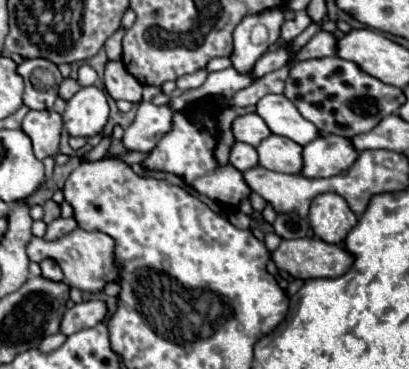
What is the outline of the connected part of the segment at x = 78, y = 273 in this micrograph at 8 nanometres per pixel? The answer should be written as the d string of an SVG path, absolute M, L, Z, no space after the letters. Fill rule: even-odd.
M75 228L73 232L61 236L55 242L47 242L43 238L33 238L27 246L27 256L33 262L41 262L45 256L57 260L57 264L61 266L63 274L65 274L65 282L81 292L103 292L107 282L117 280L121 266L117 266L117 258L115 258L115 240L99 230L83 230L83 228Z

